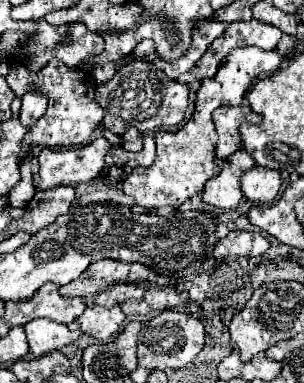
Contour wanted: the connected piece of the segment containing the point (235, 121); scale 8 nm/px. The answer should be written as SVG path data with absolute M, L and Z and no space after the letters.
M220 107L214 111L214 123L218 131L218 145L216 145L216 159L222 161L230 157L234 151L242 147L242 137L240 137L240 123L244 121L242 107Z

